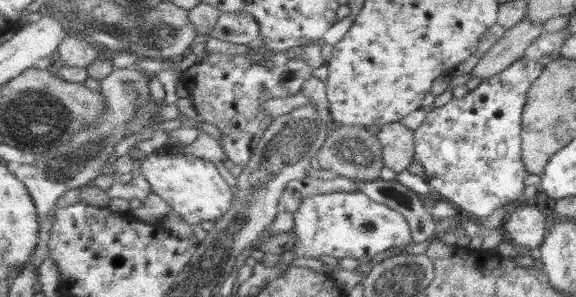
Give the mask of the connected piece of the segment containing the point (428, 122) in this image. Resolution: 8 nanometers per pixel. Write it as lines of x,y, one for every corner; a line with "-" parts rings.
526,59
514,60
501,73
483,79
478,87
462,99
451,99
439,108
425,114
422,124
416,129
416,160
425,170
425,178
432,194
447,197
457,210
466,211
473,216
488,218
501,206
516,201
523,194
523,180
529,174
525,169
521,152
521,122
527,93
534,81
541,75
544,65
540,61

